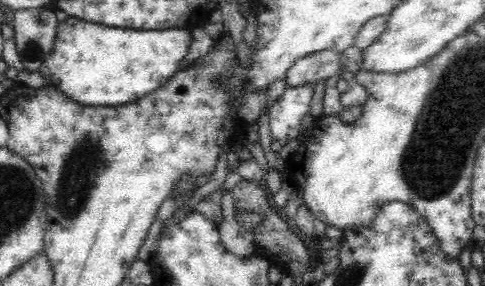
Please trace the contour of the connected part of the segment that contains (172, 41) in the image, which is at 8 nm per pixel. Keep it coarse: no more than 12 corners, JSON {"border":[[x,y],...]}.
{"border":[[67,16],[43,64],[76,104],[121,106],[178,72],[186,28]]}

